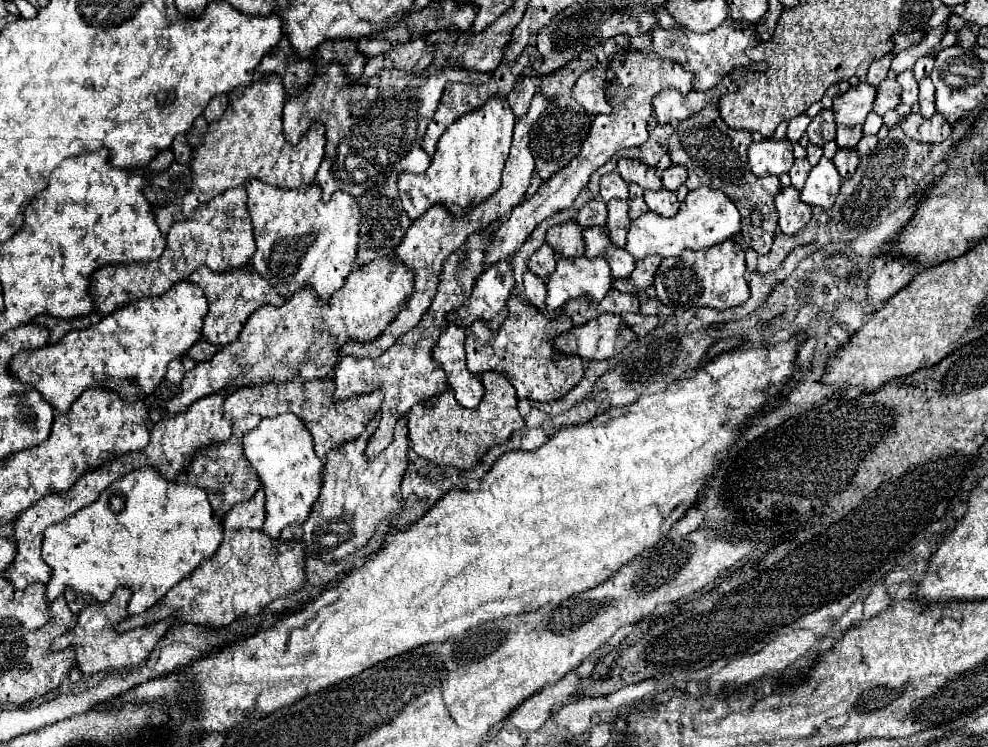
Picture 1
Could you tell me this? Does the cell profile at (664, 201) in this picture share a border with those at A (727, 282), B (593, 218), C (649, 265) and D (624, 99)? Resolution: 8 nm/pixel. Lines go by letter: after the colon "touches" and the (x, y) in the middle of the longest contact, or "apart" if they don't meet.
A: apart
B: apart
C: apart
D: apart

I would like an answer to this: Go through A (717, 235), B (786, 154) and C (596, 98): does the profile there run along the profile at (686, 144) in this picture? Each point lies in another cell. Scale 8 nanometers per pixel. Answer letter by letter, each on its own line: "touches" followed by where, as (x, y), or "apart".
A: touches (728, 197)
B: touches (750, 168)
C: apart

